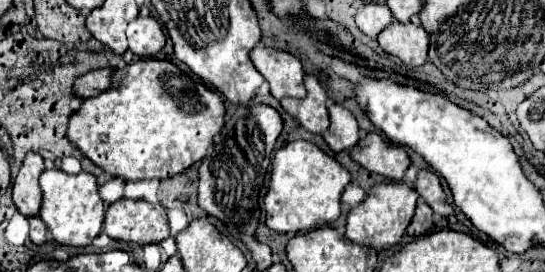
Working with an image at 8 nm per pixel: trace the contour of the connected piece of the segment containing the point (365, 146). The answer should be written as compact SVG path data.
M370 131L364 139L360 139L350 149L350 157L364 169L384 175L392 181L402 181L404 171L410 167L408 153L402 147L388 143L376 131Z

